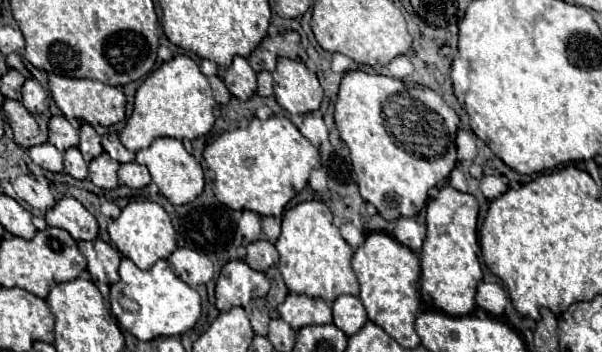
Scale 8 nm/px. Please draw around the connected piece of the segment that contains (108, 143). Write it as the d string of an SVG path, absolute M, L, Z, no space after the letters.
M116 133L104 135L104 137L102 137L102 147L104 147L104 151L106 151L114 161L118 161L118 163L134 161L134 153L128 151L128 149L120 143L120 139L118 139Z

